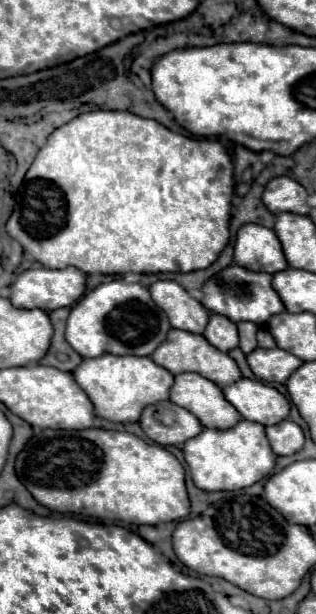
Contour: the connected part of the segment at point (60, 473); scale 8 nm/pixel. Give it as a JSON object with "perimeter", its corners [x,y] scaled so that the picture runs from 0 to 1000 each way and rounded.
{"perimeter":[[[111,697],[104,713],[54,739],[54,779],[98,808],[168,834],[263,837],[307,847],[383,847],[402,853],[503,853],[598,840],[598,811],[585,798],[585,765],[566,749],[503,723],[472,723],[427,707],[275,697],[275,700],[130,700]]]}

